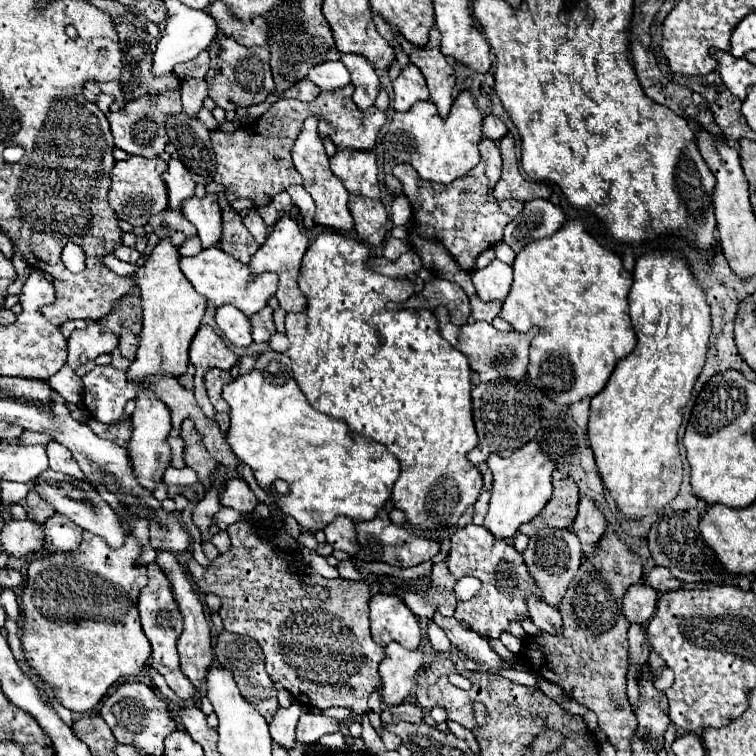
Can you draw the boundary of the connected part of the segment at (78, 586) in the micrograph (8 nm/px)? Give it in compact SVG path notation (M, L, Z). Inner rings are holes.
M123 504L125 512L125 542L121 548L109 548L101 536L83 532L81 546L71 554L49 554L31 562L27 572L27 584L21 594L23 612L23 638L21 648L27 664L51 686L55 698L71 712L89 712L105 696L107 688L123 676L137 676L145 670L145 662L151 654L151 644L141 630L139 612L135 600L147 586L147 570L137 560L143 544L131 534L127 516L135 516L131 508Z

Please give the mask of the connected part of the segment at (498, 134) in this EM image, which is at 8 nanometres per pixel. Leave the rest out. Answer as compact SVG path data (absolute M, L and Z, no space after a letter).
M485 116L483 118L483 138L499 142L505 134L507 134L507 128L503 126L503 122L497 116Z

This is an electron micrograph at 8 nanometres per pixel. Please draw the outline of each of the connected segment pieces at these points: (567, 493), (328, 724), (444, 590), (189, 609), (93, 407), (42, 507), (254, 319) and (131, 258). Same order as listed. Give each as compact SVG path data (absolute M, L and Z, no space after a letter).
M555 470L553 472L553 496L549 498L543 512L535 520L523 524L519 532L533 536L535 530L539 528L569 528L575 520L577 504L579 504L577 484L569 476L563 476L559 470Z
M303 712L299 722L297 722L297 742L301 744L315 744L323 734L337 732L339 730L339 720L333 720L323 714L313 714L313 712Z
M435 564L431 570L431 586L425 592L403 592L397 594L402 598L413 614L433 618L435 614L453 616L457 599L454 594L454 587L457 580L449 572L447 564Z
M157 552L157 562L161 564L163 572L171 580L171 586L173 586L173 592L175 592L175 600L177 600L179 610L181 610L183 620L185 620L185 630L183 630L179 642L177 642L177 650L179 650L179 656L181 656L181 670L191 680L193 688L201 690L201 686L205 684L207 670L213 666L213 648L211 648L211 636L209 636L209 622L207 622L203 606L201 606L201 602L199 602L199 598L197 598L197 594L193 590L193 582L187 576L187 572L183 570L183 566L177 562L177 558L173 554L169 554L169 552Z
M95 366L83 374L83 384L83 404L87 412L103 424L119 420L127 400L139 392L139 388L129 384L125 374L113 366Z
M31 490L27 496L27 518L43 524L53 514L55 514L55 508L51 508L51 504L47 504L45 500L39 500L39 494L35 490Z
M269 306L249 316L249 324L251 324L251 336L255 342L269 342L269 338L275 334L273 310Z
M121 245L114 250L114 255L124 262L135 263L139 258L147 258L145 254L141 254L134 247Z

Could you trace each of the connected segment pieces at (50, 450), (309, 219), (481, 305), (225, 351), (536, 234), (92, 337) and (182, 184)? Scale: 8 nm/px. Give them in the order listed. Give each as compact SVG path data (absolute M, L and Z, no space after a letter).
M49 442L47 444L47 456L49 456L49 468L53 468L55 472L69 474L69 476L73 476L77 480L87 480L85 474L81 472L81 468L79 468L79 464L75 462L71 452L63 444Z
M291 186L289 190L289 196L291 196L291 200L293 200L293 204L299 208L299 212L301 212L301 218L303 218L303 226L307 228L307 230L311 230L315 224L313 224L313 212L315 212L315 204L313 204L313 200L311 200L311 196L309 196L309 192L303 188L303 186Z
M471 296L469 300L471 300L471 316L469 316L469 322L477 322L477 320L491 322L501 312L501 302L499 300L483 302L483 300L479 300L479 296Z
M211 326L199 328L195 340L191 342L189 356L191 356L191 364L197 368L195 384L203 384L203 376L209 368L231 370L239 362L239 356L225 346L225 342L213 332Z
M531 200L525 204L523 212L505 226L503 242L517 254L527 244L555 234L565 222L565 214L559 206L549 200Z
M99 322L87 324L83 330L75 330L69 338L69 366L73 370L81 368L81 356L95 360L99 354L113 352L119 346L119 336L101 326Z
M177 158L169 160L169 166L163 172L163 180L167 182L169 208L171 210L179 210L181 202L195 194L195 182L191 180L191 174L187 172L187 168Z

